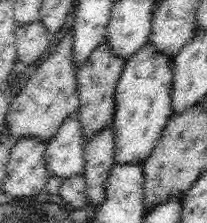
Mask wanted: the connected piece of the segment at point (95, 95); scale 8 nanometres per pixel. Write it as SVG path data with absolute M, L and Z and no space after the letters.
M107 39L86 60L77 63L79 107L76 115L86 139L92 138L102 128L113 126L116 110L115 90L125 64L126 58L114 54Z

